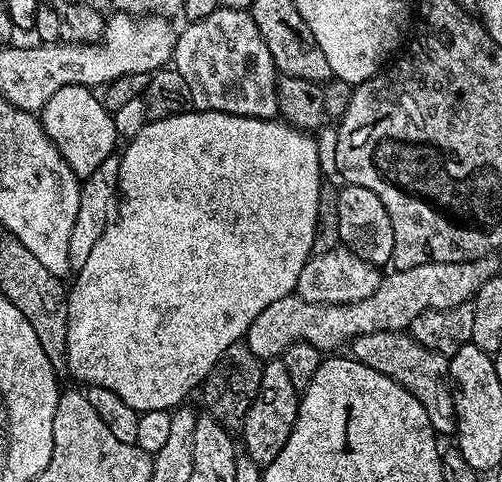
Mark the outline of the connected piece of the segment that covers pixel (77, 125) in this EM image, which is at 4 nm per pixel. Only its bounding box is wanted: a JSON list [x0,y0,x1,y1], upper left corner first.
[39,85,119,179]

